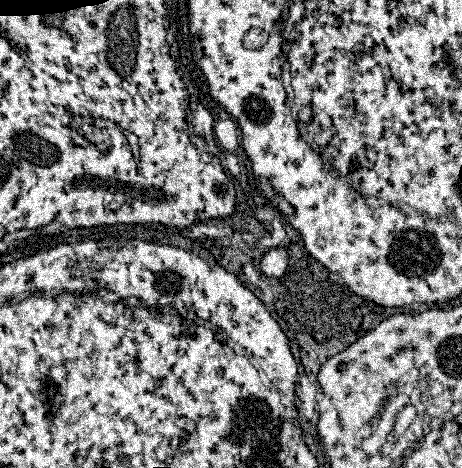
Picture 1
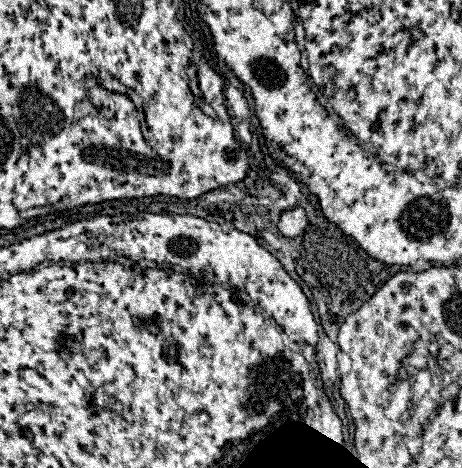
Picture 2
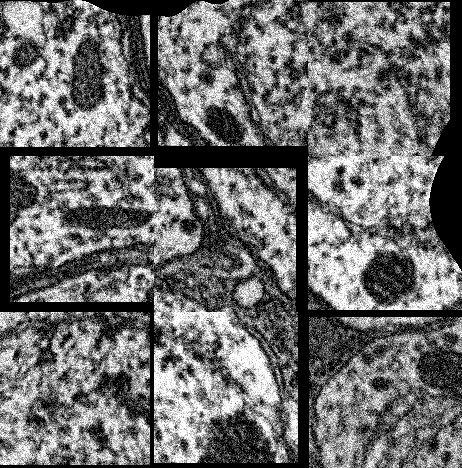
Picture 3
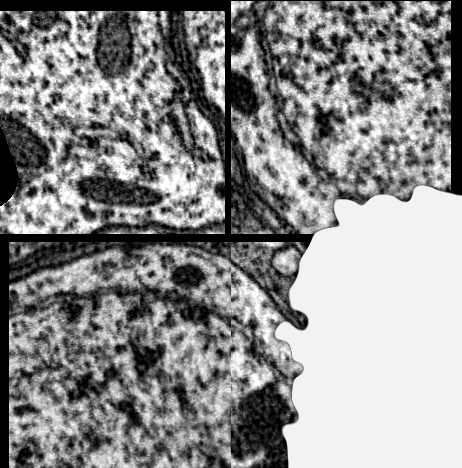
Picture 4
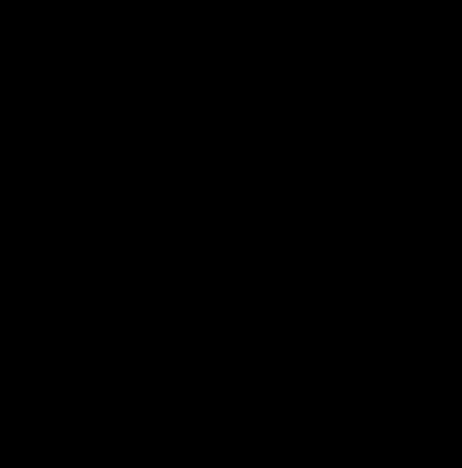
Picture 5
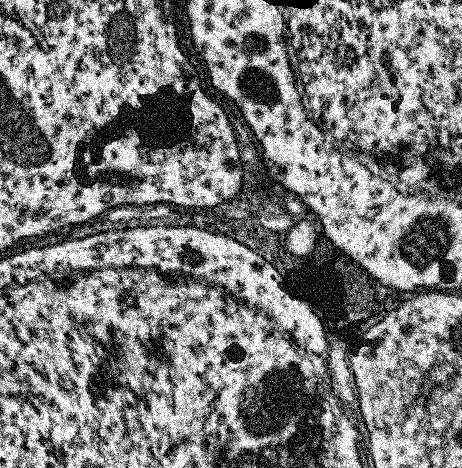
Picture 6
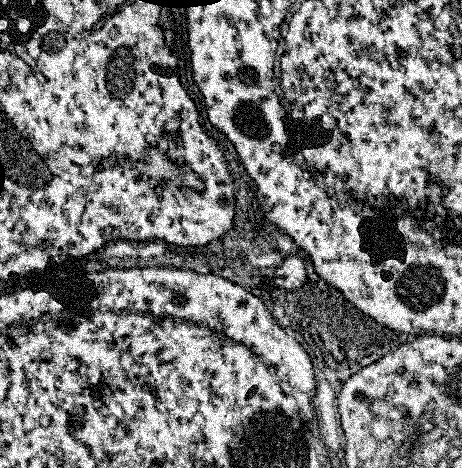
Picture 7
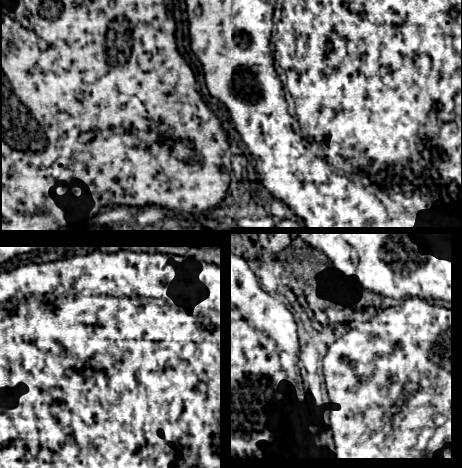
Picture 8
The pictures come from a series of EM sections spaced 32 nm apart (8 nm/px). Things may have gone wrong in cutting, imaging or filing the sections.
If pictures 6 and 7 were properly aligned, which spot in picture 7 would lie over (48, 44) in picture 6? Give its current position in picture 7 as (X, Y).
(43, 75)

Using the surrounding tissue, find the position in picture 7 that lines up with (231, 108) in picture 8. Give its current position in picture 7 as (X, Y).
(235, 143)

